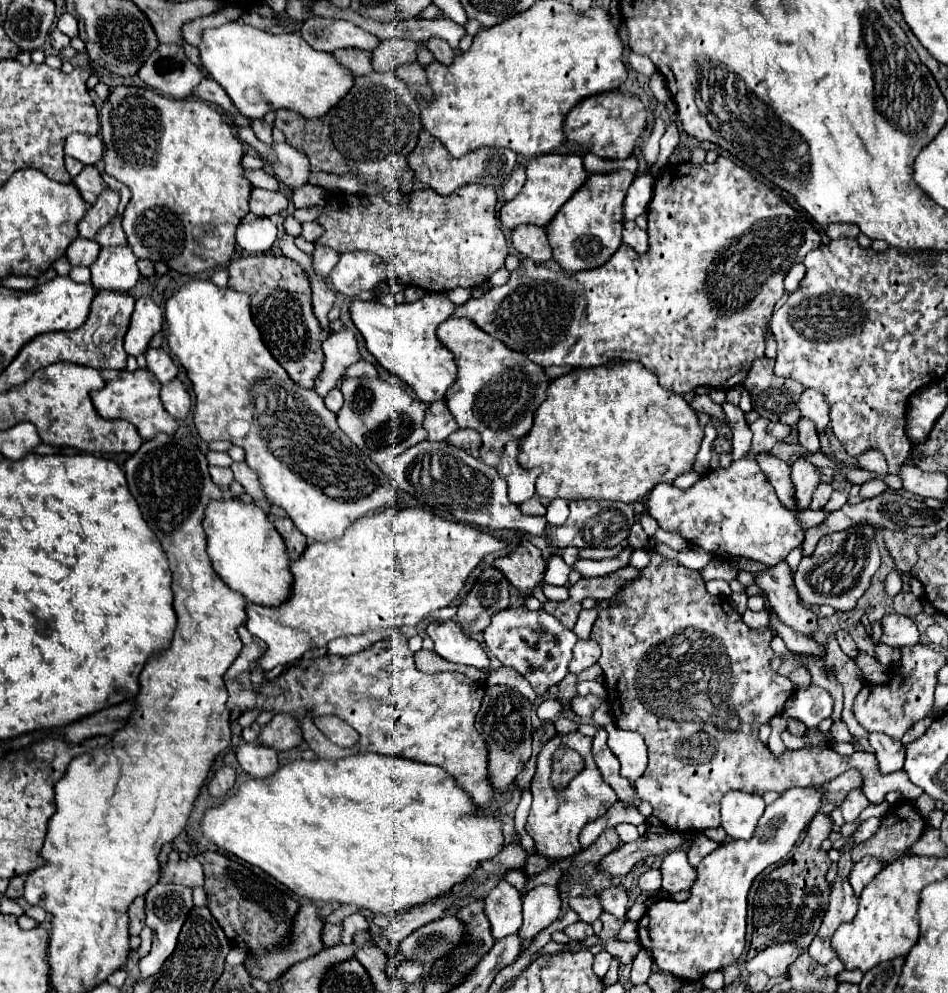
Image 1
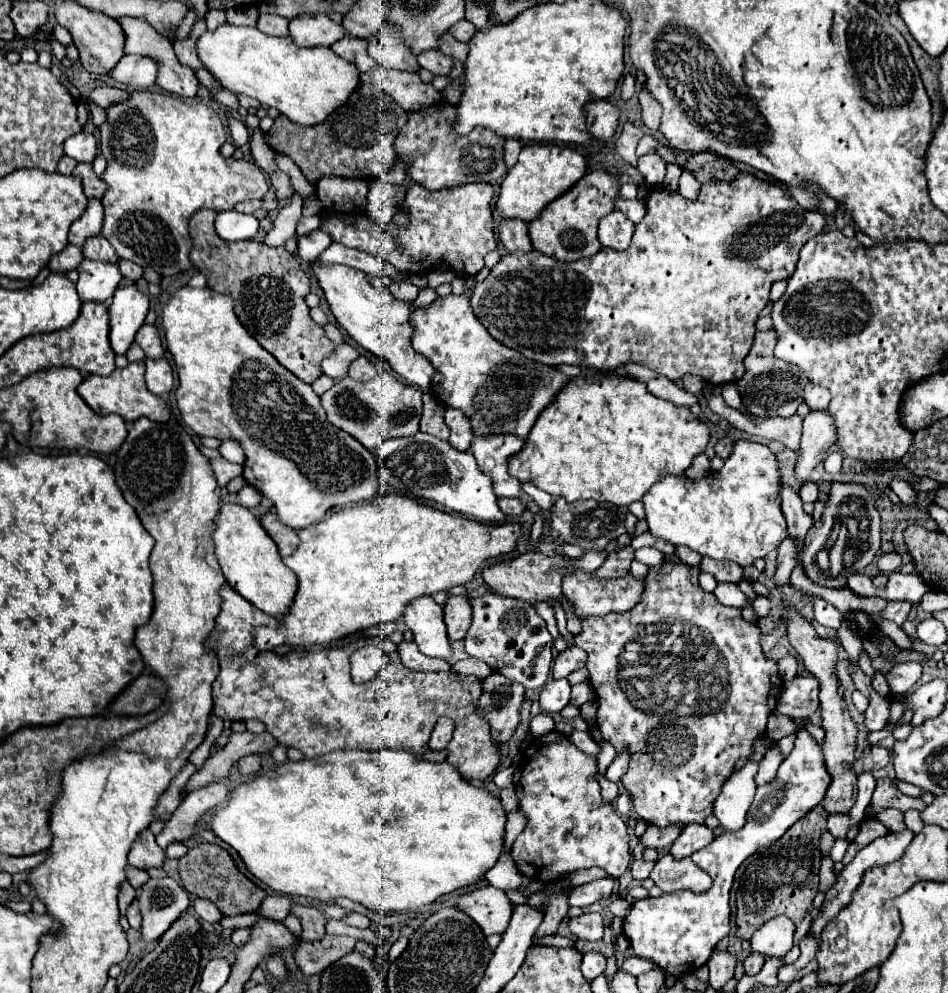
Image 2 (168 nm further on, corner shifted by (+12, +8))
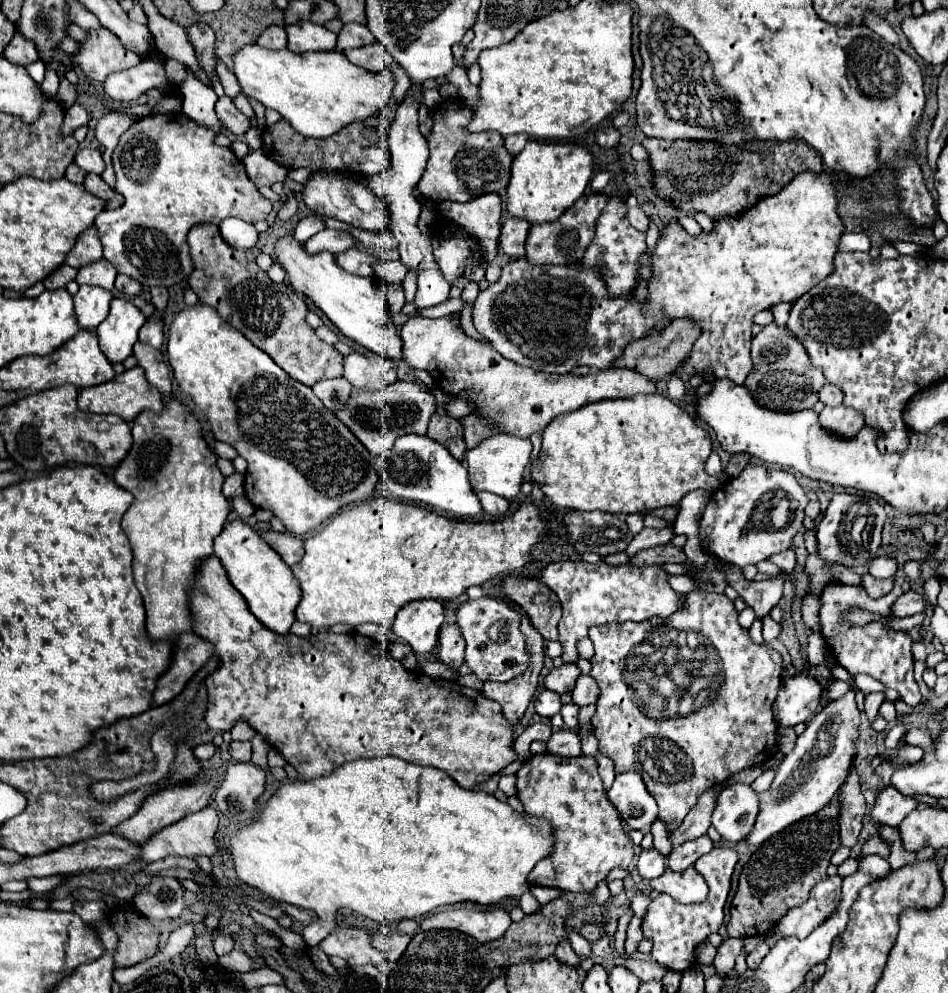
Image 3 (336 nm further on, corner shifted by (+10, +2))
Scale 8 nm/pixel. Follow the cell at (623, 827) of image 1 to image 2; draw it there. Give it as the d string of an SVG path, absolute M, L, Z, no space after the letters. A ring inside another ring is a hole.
M598 775L598 781L600 781L600 787L602 787L604 801L606 803L614 803L616 797L618 797L618 785L616 783L610 783L604 775Z

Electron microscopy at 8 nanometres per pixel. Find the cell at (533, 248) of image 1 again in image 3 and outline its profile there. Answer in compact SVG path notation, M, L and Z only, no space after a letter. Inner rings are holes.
M516 217L506 219L500 229L498 247L514 259L524 257L524 243L528 237L528 229L530 229L530 223L524 223L524 219L516 219Z

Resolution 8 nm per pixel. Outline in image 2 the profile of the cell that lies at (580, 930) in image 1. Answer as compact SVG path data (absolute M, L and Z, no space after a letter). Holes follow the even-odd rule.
M584 913L576 919L568 919L568 929L584 941L602 939L602 915L600 913Z

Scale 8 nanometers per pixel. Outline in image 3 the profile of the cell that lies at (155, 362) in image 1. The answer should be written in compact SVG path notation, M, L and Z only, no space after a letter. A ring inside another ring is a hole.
M152 315L152 317L148 317L148 321L142 325L142 329L140 329L140 341L142 343L148 343L148 345L152 345L152 347L156 347L156 349L160 349L162 347L162 343L164 343L164 331L162 331L162 319L160 317L156 317L156 315Z

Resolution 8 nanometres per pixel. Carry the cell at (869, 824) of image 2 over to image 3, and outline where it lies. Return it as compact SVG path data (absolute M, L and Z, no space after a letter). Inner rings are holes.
M870 837L866 843L864 843L864 855L880 855L880 857L888 857L890 855L890 847L878 839L878 837Z

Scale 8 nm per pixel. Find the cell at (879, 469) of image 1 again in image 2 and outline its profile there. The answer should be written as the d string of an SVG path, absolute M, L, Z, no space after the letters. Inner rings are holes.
M892 477L892 491L894 491L894 493L900 497L900 501L906 503L906 505L912 505L912 503L916 501L914 489L912 489L906 481L902 481L902 479L898 479L898 477Z

